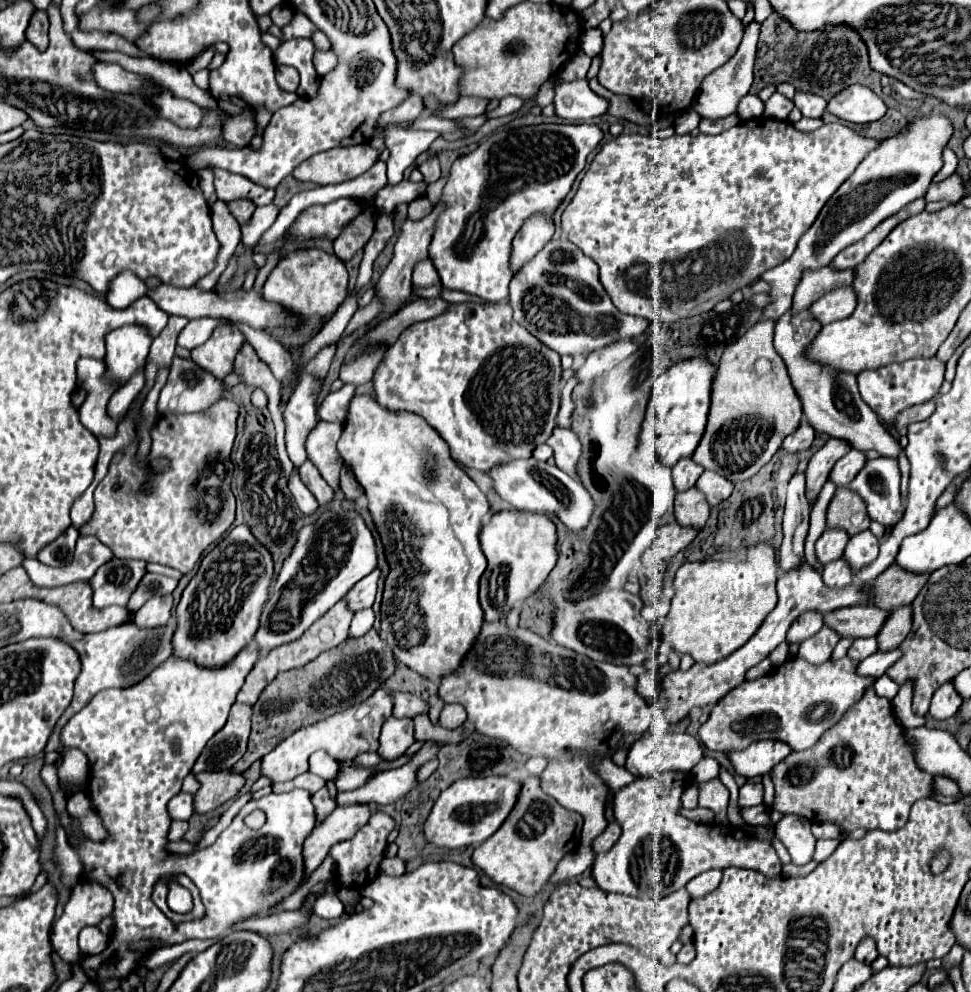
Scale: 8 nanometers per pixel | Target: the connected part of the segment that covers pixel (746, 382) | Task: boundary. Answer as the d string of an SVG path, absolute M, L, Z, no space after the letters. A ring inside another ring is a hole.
M770 320L752 326L722 354L712 380L708 424L692 460L730 482L752 478L776 454L782 440L796 432L802 418L802 402L792 386L784 360L774 350L772 328L774 324ZM760 356L766 356L776 366L762 378L754 374L754 360Z

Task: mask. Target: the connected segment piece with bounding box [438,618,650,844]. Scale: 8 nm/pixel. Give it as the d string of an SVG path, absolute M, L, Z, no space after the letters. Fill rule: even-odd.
M506 618L484 622L480 634L476 636L472 648L464 656L458 670L442 676L438 686L438 696L444 704L462 704L468 712L468 722L476 728L476 732L508 742L514 750L526 756L548 756L552 758L546 774L540 776L544 792L556 798L566 810L578 812L584 816L584 842L590 842L606 830L604 818L604 802L608 794L608 786L590 770L588 754L596 752L602 756L612 756L616 748L632 744L640 738L640 734L650 724L650 706L636 694L634 686L637 676L630 666L618 666L610 662L588 660L588 656L580 656L560 644L548 642L542 636L532 632L532 648L520 644ZM552 676L562 676L562 686L558 686Z

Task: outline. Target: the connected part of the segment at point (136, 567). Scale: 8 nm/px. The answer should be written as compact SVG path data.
M112 558L108 566L104 564L104 568L108 570L96 570L96 574L88 580L94 592L94 606L126 606L128 596L134 592L136 584L146 572L146 562Z

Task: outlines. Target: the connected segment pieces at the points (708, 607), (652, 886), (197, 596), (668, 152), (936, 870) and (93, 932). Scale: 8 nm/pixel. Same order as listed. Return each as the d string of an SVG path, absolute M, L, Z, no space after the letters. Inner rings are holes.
M756 544L738 550L724 550L716 552L714 556L702 562L686 562L678 568L674 578L674 598L670 604L670 612L666 614L668 634L662 634L660 640L668 642L672 650L680 656L690 654L694 662L700 664L714 664L722 658L730 656L734 650L744 646L754 632L760 628L764 618L776 606L776 554L768 544Z
M662 772L656 776L636 778L628 786L620 788L614 794L614 816L622 828L620 840L604 854L596 854L592 864L592 876L596 884L604 892L618 892L630 896L666 896L678 888L682 888L694 876L710 870L710 868L726 868L726 866L746 866L756 870L768 878L780 876L782 864L772 848L772 844L750 836L746 830L732 824L698 824L680 814L682 794L686 792L692 776L690 772Z
M236 526L220 544L210 550L196 576L190 580L176 606L176 632L172 636L172 656L192 660L204 668L222 668L244 650L258 628L262 606L272 582L272 558L262 548L248 526Z
M764 116L754 118L754 120L744 120L736 124L734 128L716 136L674 134L666 140L660 140L660 138L642 136L642 134L630 134L630 136L620 134L608 144L604 144L600 152L594 156L572 202L562 214L562 232L570 242L574 242L584 254L588 254L600 266L600 282L608 290L612 302L616 304L616 308L620 308L620 312L642 316L658 324L682 320L682 318L712 310L718 302L730 298L732 292L746 288L748 284L758 280L766 270L784 262L796 250L800 236L814 224L816 216L820 214L828 198L840 188L840 184L844 184L852 176L852 172L864 160L864 156L872 152L874 148L878 148L880 144L882 140L862 136L860 132L852 130L846 124L824 124L822 128L812 130L812 132L800 132L788 120L776 120L776 118L764 118Z
M941 850L940 854L934 858L934 860L931 860L930 862L930 869L933 874L940 874L940 872L943 872L948 867L948 864L950 864L951 856L949 852L946 852L946 850Z
M86 926L80 932L80 950L86 952L102 952L106 944L106 934L100 932L98 926Z

